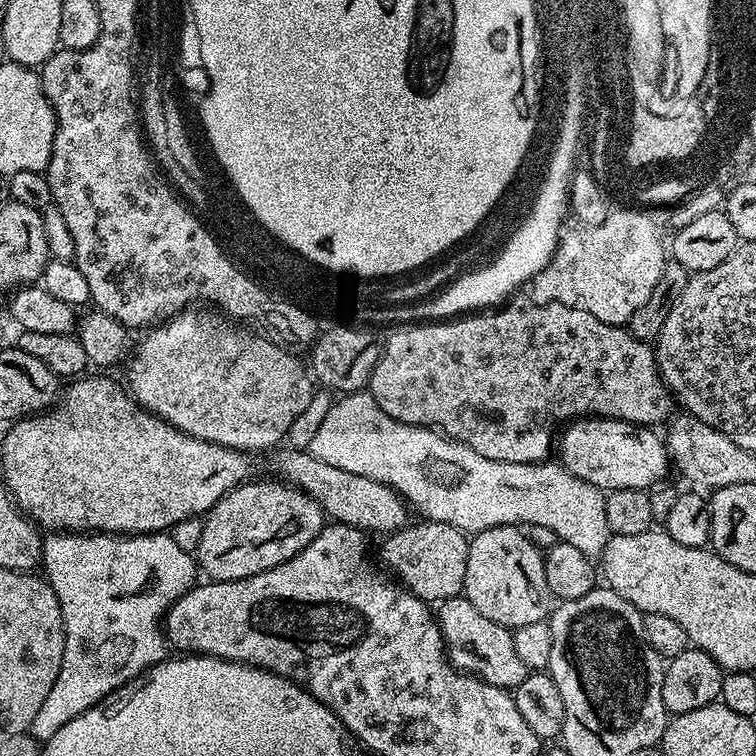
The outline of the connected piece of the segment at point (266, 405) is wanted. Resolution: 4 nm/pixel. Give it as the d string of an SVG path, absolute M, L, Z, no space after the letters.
M192 311L179 312L172 319L141 335L144 337L136 353L135 348L131 353L132 361L131 356L127 361L126 388L132 399L145 412L159 416L177 431L210 444L220 444L223 448L255 454L263 448L272 448L278 442L280 444L290 430L291 423L302 410L306 410L314 395L314 384L309 373L300 369L296 361L299 359L295 355L289 354L271 339L251 336L244 329L247 327L223 315L216 314L214 318L204 319L200 313Z

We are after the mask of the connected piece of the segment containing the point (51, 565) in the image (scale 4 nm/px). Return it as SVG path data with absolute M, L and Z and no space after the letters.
M48 534L42 540L42 569L49 586L54 590L54 594L60 603L62 612L62 622L64 623L64 653L62 654L62 666L58 670L58 678L54 686L50 686L50 694L46 694L46 702L34 714L36 724L36 737L45 737L53 733L53 729L66 726L78 714L90 710L99 700L105 700L108 695L124 684L129 684L137 676L143 676L148 669L153 668L161 660L165 659L164 644L166 636L162 631L162 621L168 615L168 609L175 604L178 598L182 598L198 580L198 566L194 561L191 551L183 552L178 548L176 542L172 541L168 534L149 534L147 536L117 536L115 534Z

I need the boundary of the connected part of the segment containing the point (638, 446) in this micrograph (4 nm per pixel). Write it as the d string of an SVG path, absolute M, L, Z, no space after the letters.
M577 419L559 433L559 467L574 479L586 482L590 487L605 493L617 492L623 488L649 490L670 472L669 455L661 443L658 445L650 437L639 436L636 432L639 431L626 430L619 420Z

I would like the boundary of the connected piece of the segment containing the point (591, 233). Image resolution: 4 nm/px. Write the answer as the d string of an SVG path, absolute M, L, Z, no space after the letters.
M616 211L600 224L559 237L541 272L531 281L532 304L561 304L590 314L598 322L624 326L661 281L666 248L660 245L652 220L644 212Z

